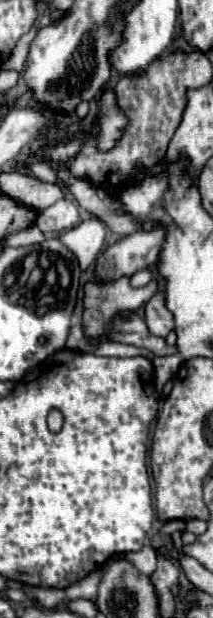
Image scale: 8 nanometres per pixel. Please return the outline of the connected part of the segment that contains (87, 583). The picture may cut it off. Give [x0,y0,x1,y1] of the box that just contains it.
[65,567,103,601]

